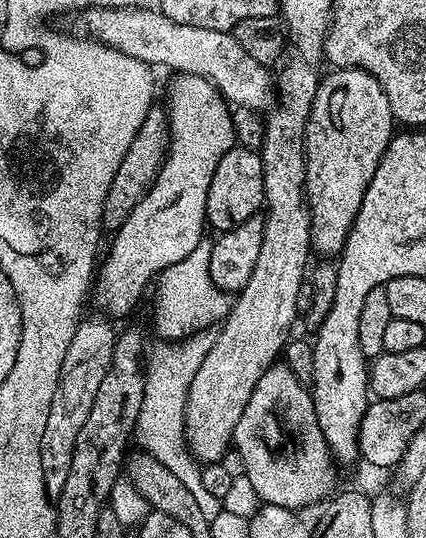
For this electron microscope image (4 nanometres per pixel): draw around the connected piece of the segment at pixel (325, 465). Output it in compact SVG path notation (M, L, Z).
M274 364L265 369L263 376L259 376L255 390L251 392L251 400L247 400L243 416L239 416L239 424L235 424L233 446L245 461L244 481L249 482L250 488L261 497L262 503L281 505L285 509L301 512L304 506L313 506L321 501L324 503L334 493L333 481L337 478L338 467L323 436L313 395L306 383L295 380L295 372L291 372L289 366Z

